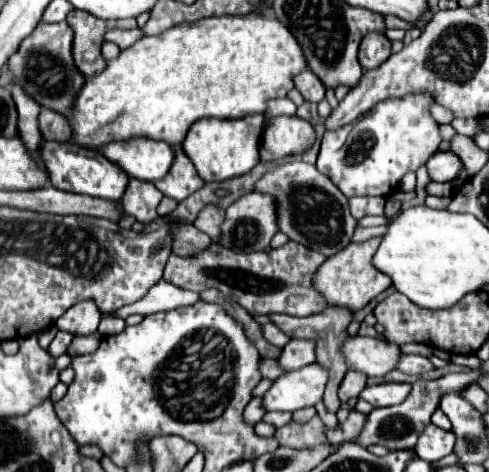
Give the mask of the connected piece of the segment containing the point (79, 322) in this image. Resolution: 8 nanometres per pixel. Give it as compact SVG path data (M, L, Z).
M81 302L71 306L57 322L55 326L63 332L69 332L73 336L89 336L97 332L101 314L93 302Z

